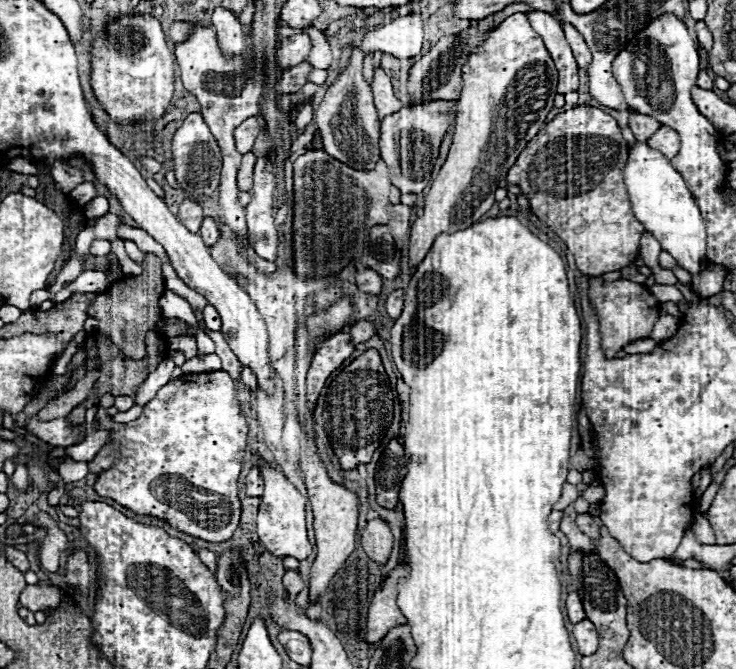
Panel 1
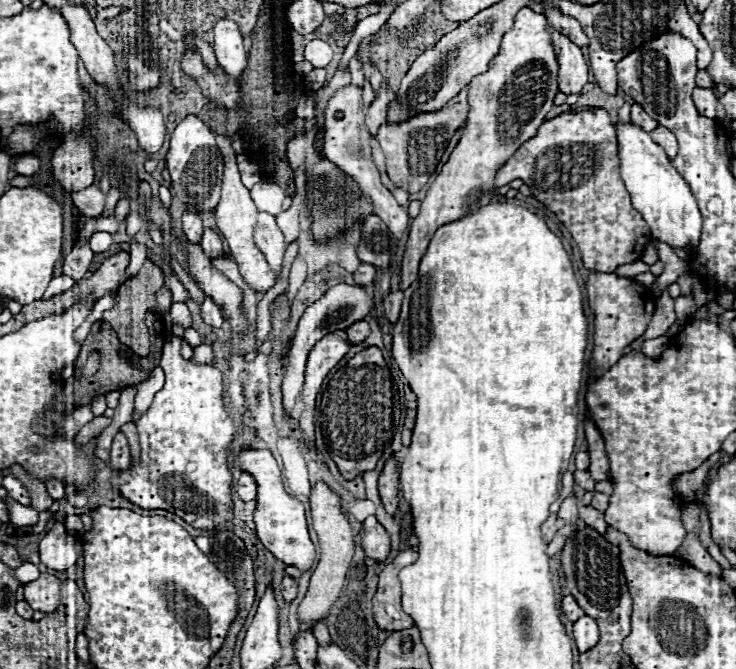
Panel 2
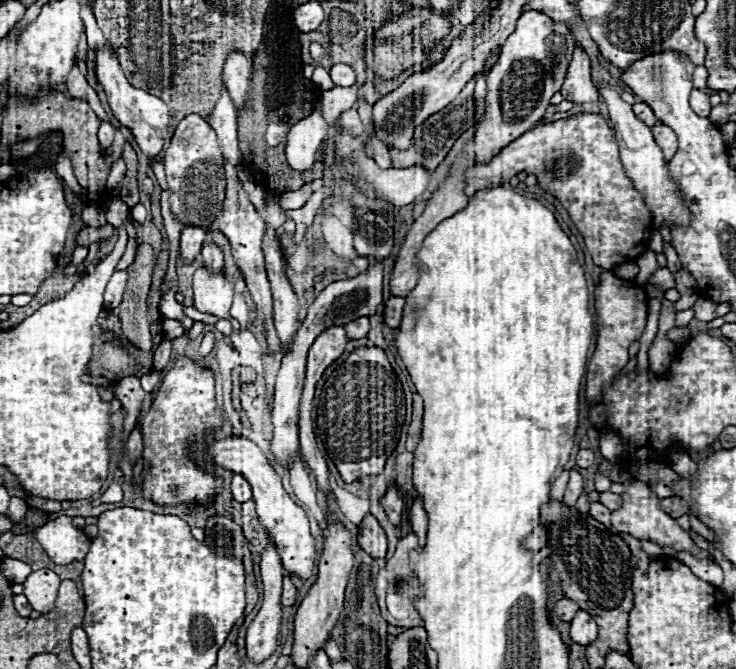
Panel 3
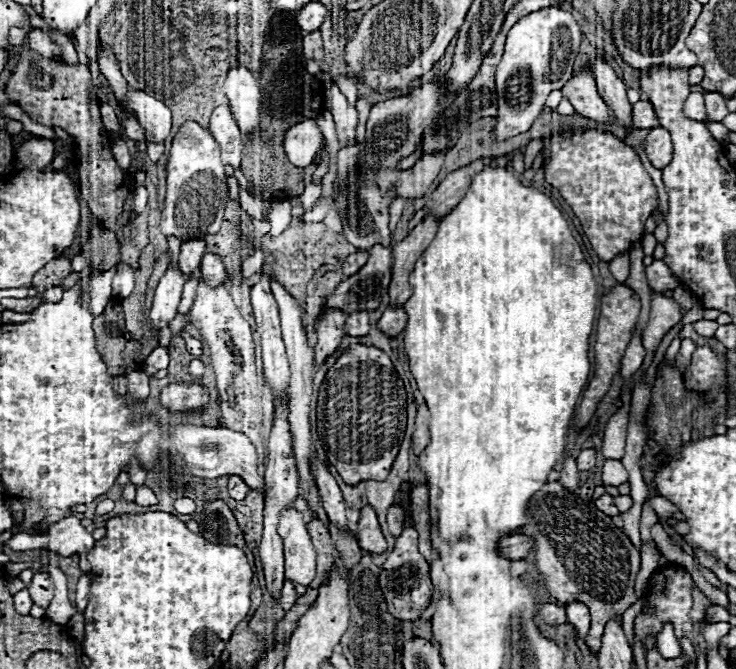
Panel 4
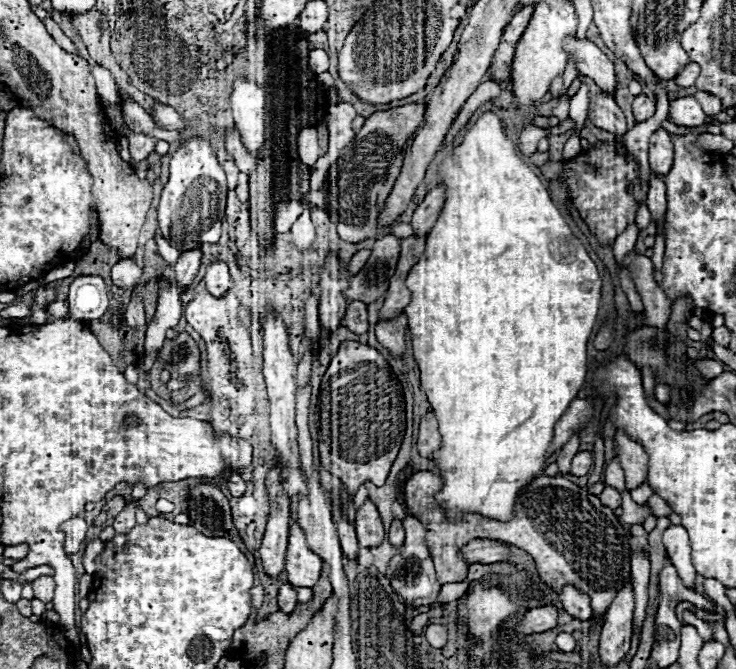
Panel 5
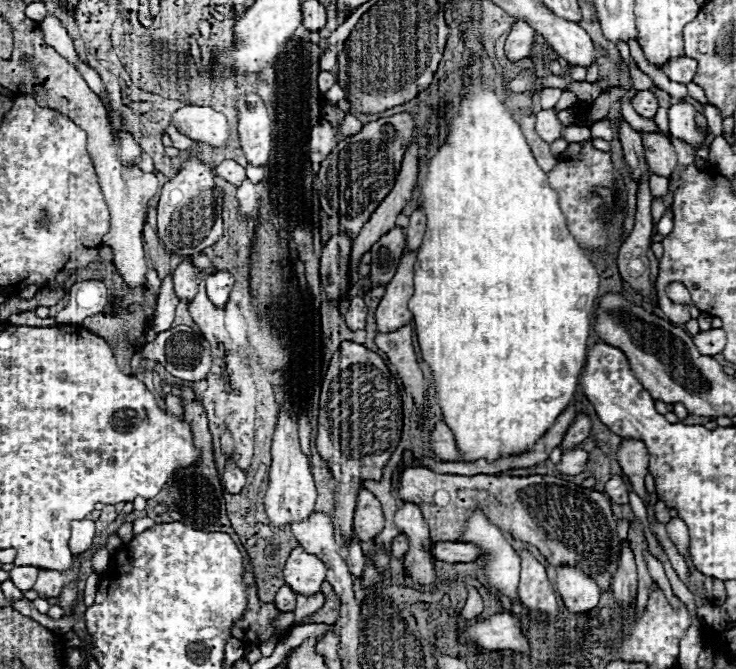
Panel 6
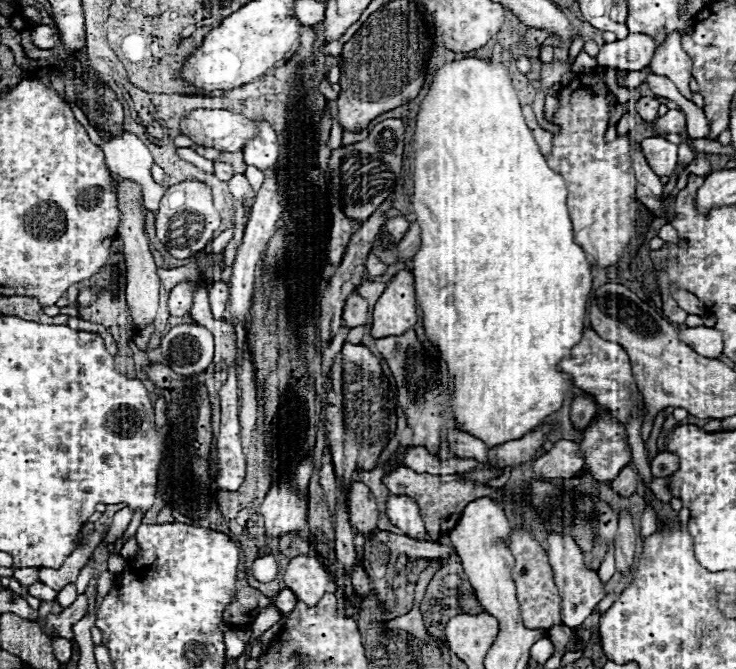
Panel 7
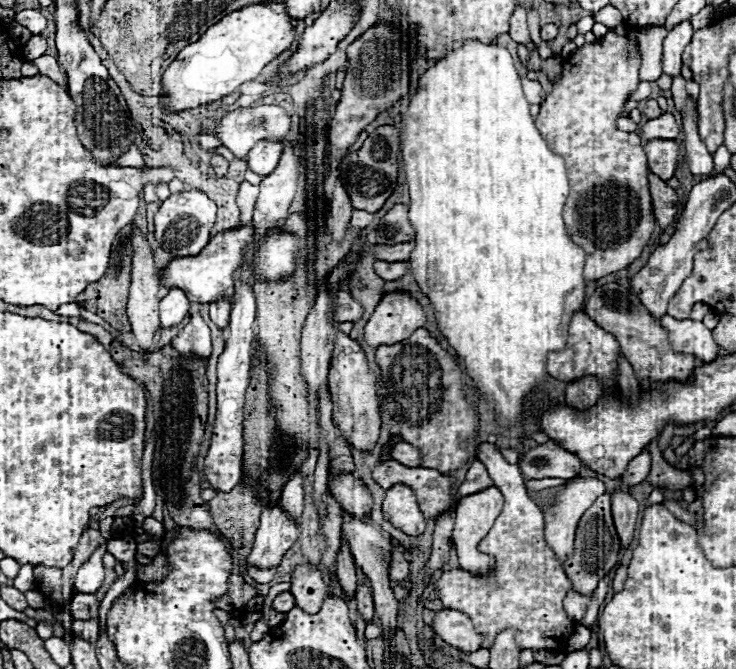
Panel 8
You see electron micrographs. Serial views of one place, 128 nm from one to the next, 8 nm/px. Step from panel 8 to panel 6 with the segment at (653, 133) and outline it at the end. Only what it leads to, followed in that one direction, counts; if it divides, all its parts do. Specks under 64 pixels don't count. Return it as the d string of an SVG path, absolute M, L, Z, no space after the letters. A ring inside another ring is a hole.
M680 102L670 106L668 120L670 120L670 134L684 140L684 142L705 141L706 135L696 128L694 122L694 106L688 102Z

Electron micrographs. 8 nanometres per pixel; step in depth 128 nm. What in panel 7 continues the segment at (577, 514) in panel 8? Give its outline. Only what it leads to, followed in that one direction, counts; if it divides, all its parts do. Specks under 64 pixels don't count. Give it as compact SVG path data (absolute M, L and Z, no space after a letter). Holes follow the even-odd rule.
M552 532L548 536L548 544L550 544L548 558L550 558L552 570L556 576L556 584L560 588L560 596L562 596L562 622L568 628L578 628L592 614L592 610L598 606L598 602L606 596L604 584L598 580L598 574L584 568L582 550L578 548L578 544L574 542L572 536Z

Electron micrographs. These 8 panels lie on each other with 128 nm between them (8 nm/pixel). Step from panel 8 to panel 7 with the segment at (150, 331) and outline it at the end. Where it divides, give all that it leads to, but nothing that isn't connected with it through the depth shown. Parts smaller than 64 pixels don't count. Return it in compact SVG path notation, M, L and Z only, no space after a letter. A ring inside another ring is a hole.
M114 176L116 192L118 192L118 206L122 212L122 224L118 228L118 238L124 242L124 256L126 256L126 300L130 308L130 316L138 330L150 326L158 312L158 290L160 290L160 278L158 268L154 264L150 242L144 236L144 214L142 214L142 188L132 180L122 180Z

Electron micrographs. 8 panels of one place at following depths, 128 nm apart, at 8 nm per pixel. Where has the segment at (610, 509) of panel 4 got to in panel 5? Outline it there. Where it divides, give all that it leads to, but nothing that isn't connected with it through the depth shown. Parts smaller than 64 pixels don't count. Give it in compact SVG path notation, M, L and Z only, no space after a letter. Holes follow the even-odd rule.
M606 486L604 488L604 492L600 494L600 500L608 506L608 508L620 508L620 502L622 502L622 498L620 498L620 492L616 490L616 488L612 488L612 486Z

